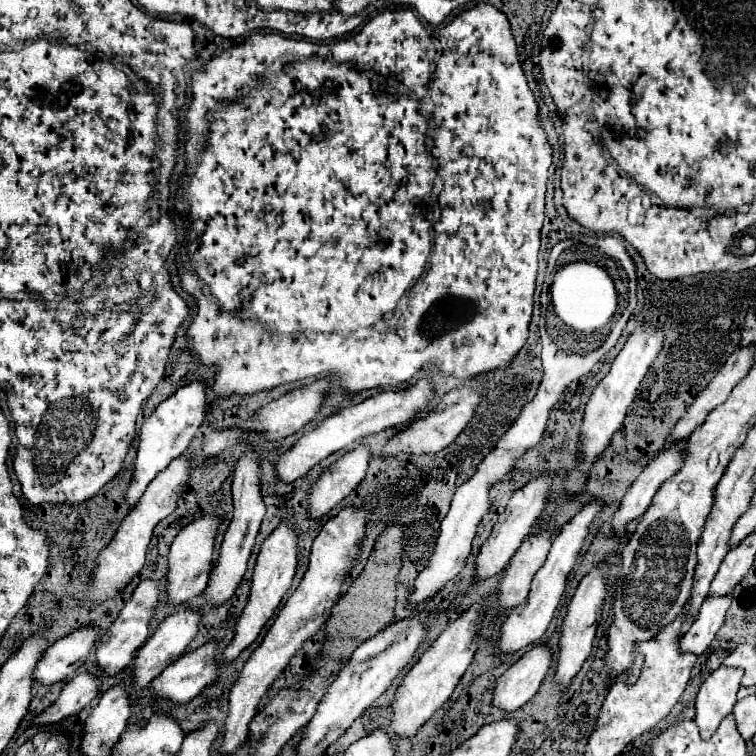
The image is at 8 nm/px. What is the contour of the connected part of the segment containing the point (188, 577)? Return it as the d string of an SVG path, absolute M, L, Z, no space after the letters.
M204 514L190 522L182 532L176 536L176 540L170 546L168 554L168 588L166 588L166 600L170 604L182 604L200 594L206 584L212 570L212 554L214 554L214 540L220 528L220 516L218 514Z

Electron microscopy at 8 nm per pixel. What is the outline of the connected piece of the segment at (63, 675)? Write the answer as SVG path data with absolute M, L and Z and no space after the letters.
M90 624L76 628L68 636L56 640L36 664L34 680L44 684L54 684L60 680L68 680L74 672L88 660L90 650L94 648L100 636L100 628Z

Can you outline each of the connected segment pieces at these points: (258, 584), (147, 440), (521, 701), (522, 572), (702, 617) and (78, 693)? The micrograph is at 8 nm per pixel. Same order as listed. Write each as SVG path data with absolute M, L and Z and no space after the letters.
M282 522L262 544L260 554L258 554L258 562L254 568L254 576L252 576L252 590L250 590L250 600L236 624L236 634L234 640L230 642L230 646L224 650L224 658L226 660L234 660L244 648L248 648L260 634L260 630L264 628L264 624L270 620L270 616L274 614L274 610L278 608L282 596L286 594L286 590L292 584L292 578L296 574L296 564L298 564L298 534L294 530L294 526L290 522Z
M192 380L178 388L170 398L166 398L144 422L140 430L140 442L138 442L138 454L136 454L136 464L134 464L134 480L126 492L126 502L130 508L136 506L140 500L142 492L146 486L156 478L158 472L162 472L176 456L180 456L196 432L200 430L204 418L206 418L206 380Z
M546 644L532 646L518 662L514 662L496 682L494 706L514 712L524 706L540 688L544 676L554 662L554 652Z
M540 528L512 556L508 570L502 578L502 584L498 588L500 606L504 610L510 610L510 608L514 608L526 600L534 574L546 562L554 534L556 532L550 528Z
M732 592L726 596L708 596L702 602L702 608L700 608L694 624L682 638L680 648L684 652L690 650L694 654L702 654L710 646L716 632L724 624L724 616L732 604L732 596L734 596Z
M80 672L64 684L58 700L52 706L48 706L38 718L34 718L34 722L36 724L56 724L68 716L76 716L98 694L100 694L100 678L90 672Z

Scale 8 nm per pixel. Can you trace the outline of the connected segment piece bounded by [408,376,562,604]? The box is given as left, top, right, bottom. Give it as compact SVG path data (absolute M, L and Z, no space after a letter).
M550 376L550 380L546 380L546 384L538 386L538 392L532 398L532 402L528 402L520 410L520 416L512 422L512 426L498 440L498 444L484 456L482 464L478 464L474 476L456 490L450 512L446 514L446 518L440 524L440 536L436 540L436 550L434 550L426 570L422 570L420 576L416 578L414 592L408 596L408 600L412 604L420 604L420 602L432 598L446 582L450 582L464 568L466 558L470 556L470 548L472 548L476 530L478 530L480 522L484 520L484 516L490 512L490 488L494 484L498 484L506 474L510 474L514 470L514 462L540 442L540 438L546 430L550 410L552 410L550 404L554 404L554 396L558 396L558 380L562 380L562 376Z

